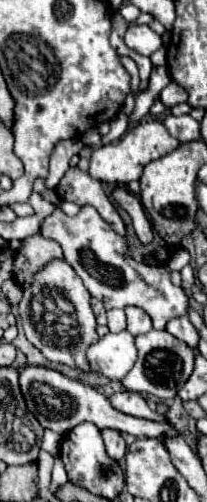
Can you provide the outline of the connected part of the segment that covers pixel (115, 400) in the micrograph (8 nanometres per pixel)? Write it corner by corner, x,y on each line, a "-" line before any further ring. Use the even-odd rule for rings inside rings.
130,391
114,393
114,395
110,395
110,405
116,411
122,411
124,415
134,415
134,417
140,417
140,419
154,419
158,423
168,423
168,419
164,415
150,411
146,401
138,393
130,393

